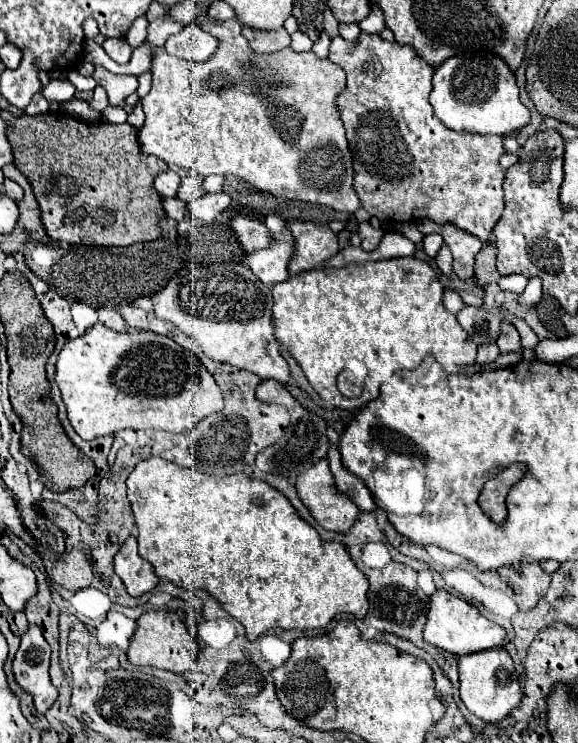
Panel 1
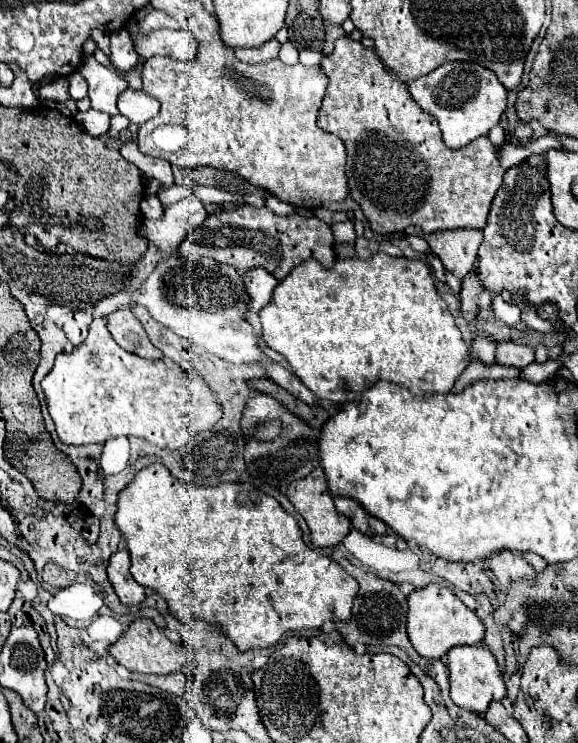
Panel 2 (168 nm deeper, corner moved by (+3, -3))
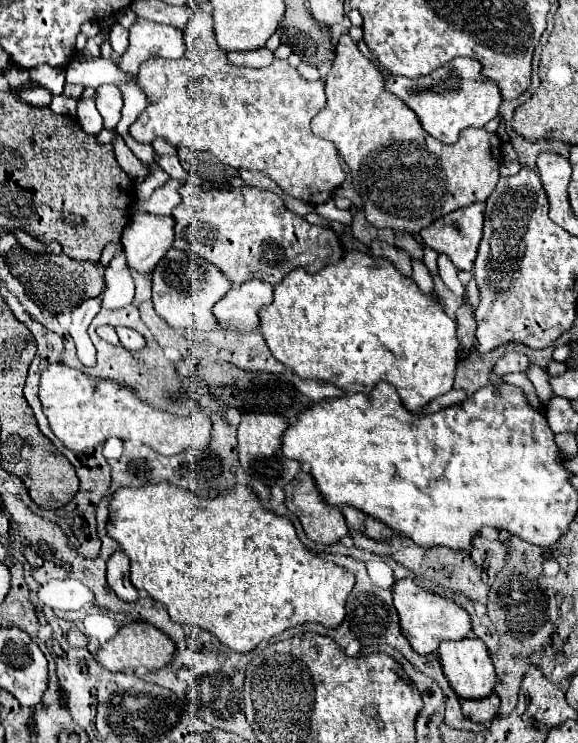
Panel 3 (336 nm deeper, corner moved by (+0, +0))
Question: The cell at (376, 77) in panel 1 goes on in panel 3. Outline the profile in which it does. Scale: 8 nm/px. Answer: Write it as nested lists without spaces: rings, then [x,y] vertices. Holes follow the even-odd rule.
[[[342,35],[336,47],[336,59],[332,61],[326,79],[326,107],[312,119],[314,135],[328,139],[336,145],[342,159],[348,163],[352,173],[352,183],[364,201],[366,219],[374,227],[388,227],[408,233],[418,233],[446,213],[452,213],[468,203],[486,201],[498,183],[498,163],[502,155],[494,153],[500,147],[496,137],[486,129],[465,129],[457,143],[444,145],[426,133],[416,117],[416,113],[402,103],[398,97],[384,89],[384,75],[360,53],[358,45],[350,35]]]

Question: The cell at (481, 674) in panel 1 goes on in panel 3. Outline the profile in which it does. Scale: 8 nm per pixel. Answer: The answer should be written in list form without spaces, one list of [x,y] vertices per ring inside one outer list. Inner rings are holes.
[[[464,637],[462,641],[442,641],[438,647],[438,657],[442,663],[442,673],[450,681],[458,697],[464,699],[482,699],[494,691],[496,673],[490,659],[490,653],[478,637]]]

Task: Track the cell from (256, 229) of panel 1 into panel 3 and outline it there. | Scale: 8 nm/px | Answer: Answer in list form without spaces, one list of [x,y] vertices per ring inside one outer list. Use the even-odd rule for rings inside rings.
[[[184,183],[180,187],[182,201],[174,207],[174,247],[190,251],[218,267],[232,285],[260,279],[278,285],[286,273],[302,267],[316,273],[326,265],[338,263],[344,255],[340,237],[322,225],[310,225],[304,217],[286,209],[284,201],[272,193],[250,185],[242,189],[202,189]]]

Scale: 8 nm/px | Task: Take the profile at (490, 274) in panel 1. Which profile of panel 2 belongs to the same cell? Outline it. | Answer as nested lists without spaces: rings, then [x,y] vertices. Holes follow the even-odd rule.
[[[477,272],[467,274],[467,278],[463,278],[463,286],[461,286],[461,310],[465,320],[473,320],[477,316],[477,296],[487,290],[479,278]]]

